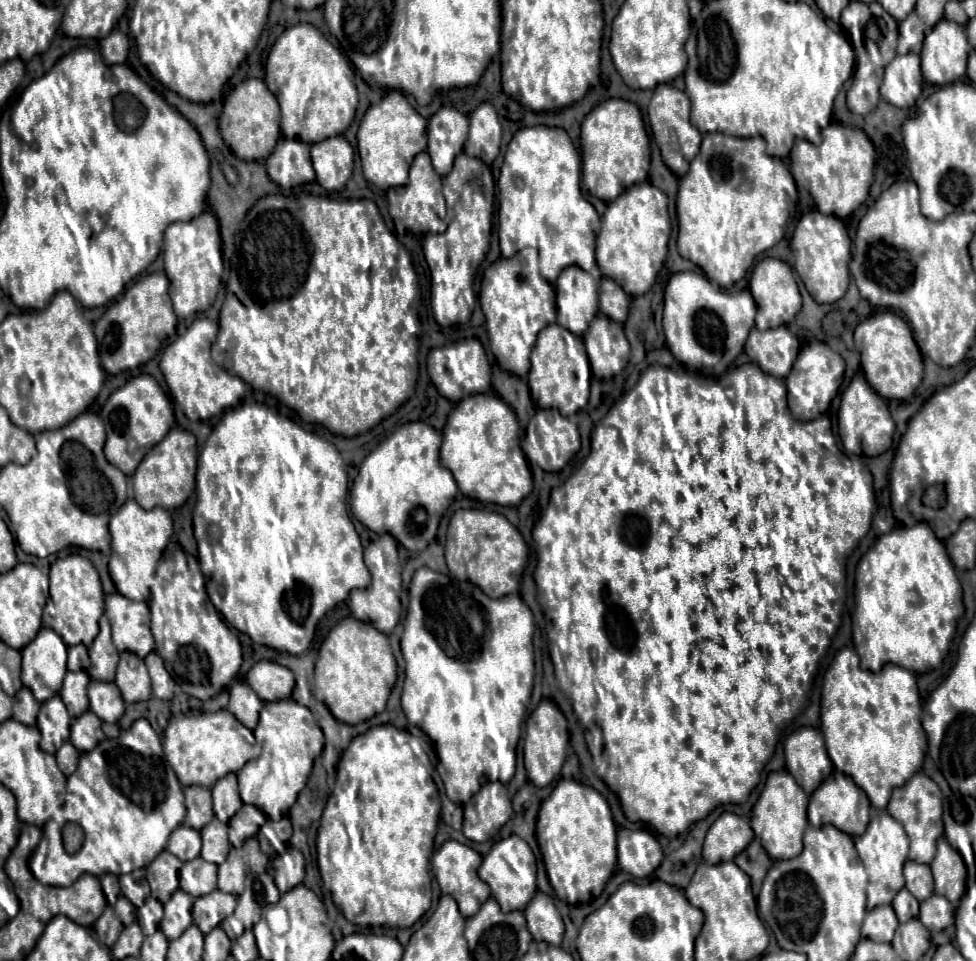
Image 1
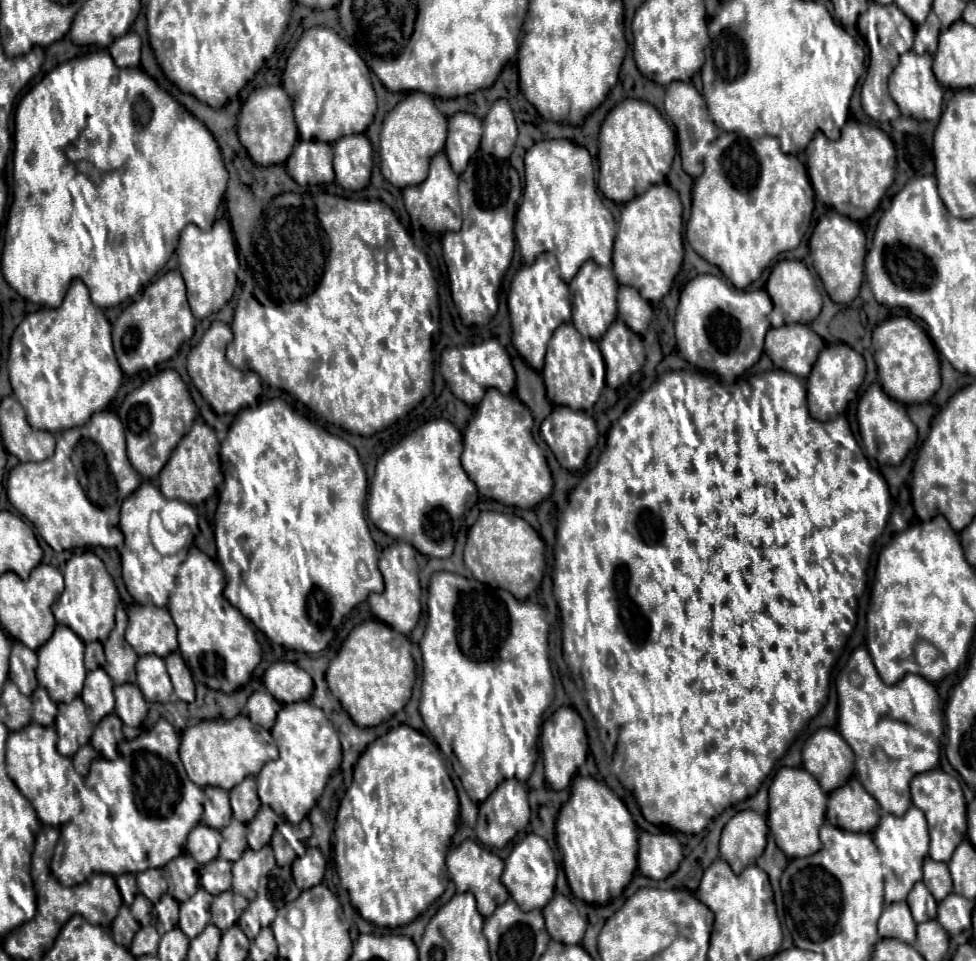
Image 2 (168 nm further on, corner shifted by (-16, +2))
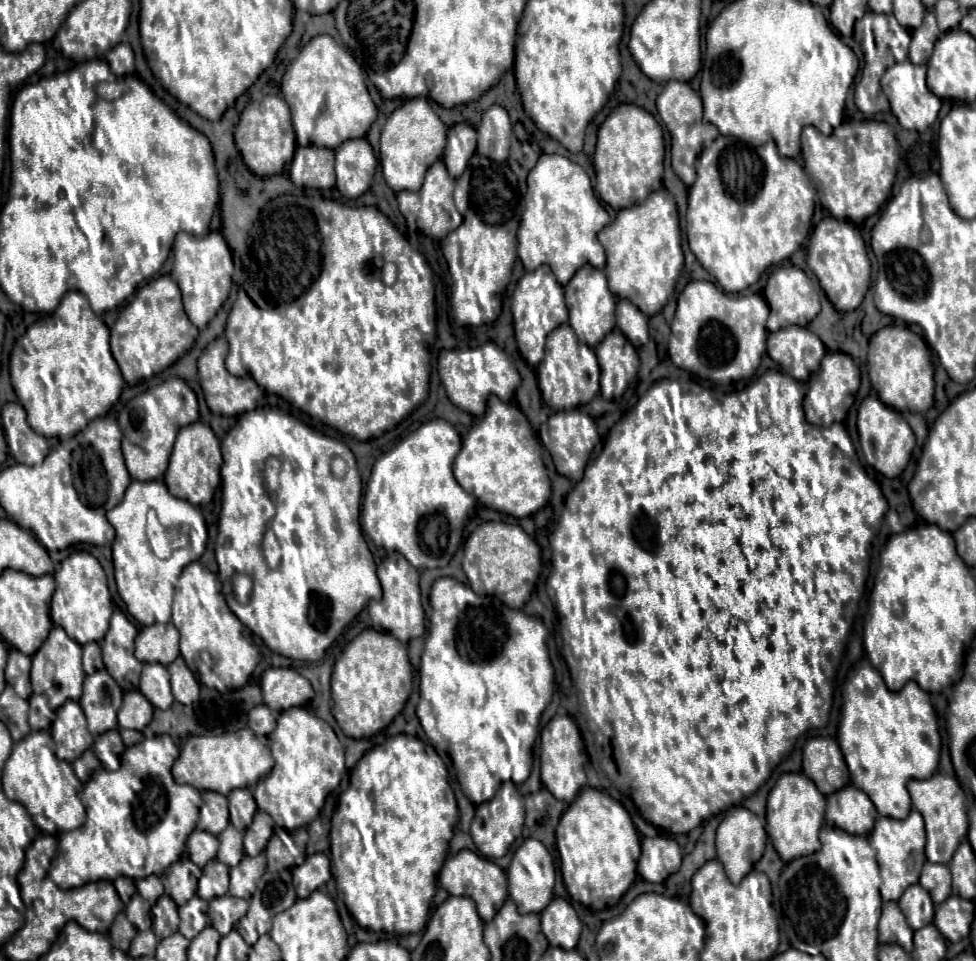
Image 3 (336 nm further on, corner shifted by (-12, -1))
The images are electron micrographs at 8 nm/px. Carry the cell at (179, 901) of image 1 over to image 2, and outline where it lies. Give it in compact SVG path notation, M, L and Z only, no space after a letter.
M198 887L198 891L184 903L180 903L180 921L178 927L186 933L186 937L194 939L208 923L210 923L210 905L212 895Z

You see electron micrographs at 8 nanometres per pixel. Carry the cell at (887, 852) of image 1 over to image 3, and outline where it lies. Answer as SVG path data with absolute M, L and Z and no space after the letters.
M912 810L908 818L894 820L894 818L878 818L874 830L870 832L870 846L876 850L880 876L882 876L882 900L898 900L900 894L918 882L920 870L926 862L924 846L926 846L926 832L924 832L924 820L918 810Z

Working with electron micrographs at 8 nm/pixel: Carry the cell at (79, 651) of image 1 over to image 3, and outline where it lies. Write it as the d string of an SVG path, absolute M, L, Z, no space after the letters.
M90 642L90 644L84 644L82 650L84 650L84 672L94 674L96 670L100 670L102 668L102 664L100 664L100 646L96 642Z

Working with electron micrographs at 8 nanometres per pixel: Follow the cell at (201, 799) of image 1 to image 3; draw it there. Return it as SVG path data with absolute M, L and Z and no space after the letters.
M202 792L202 808L200 808L200 820L198 830L208 830L210 834L218 836L220 830L224 830L228 820L228 798L216 792Z

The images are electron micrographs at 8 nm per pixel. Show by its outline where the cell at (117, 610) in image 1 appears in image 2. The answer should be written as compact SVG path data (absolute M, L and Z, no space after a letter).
M132 603L126 607L126 611L126 641L138 655L154 653L158 657L166 657L178 649L176 625L172 623L166 607Z

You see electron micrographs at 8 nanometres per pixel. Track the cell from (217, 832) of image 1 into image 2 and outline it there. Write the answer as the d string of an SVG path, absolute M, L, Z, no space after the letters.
M232 819L228 827L224 827L222 831L222 843L220 843L220 857L226 861L238 861L242 857L242 853L246 851L248 843L246 843L246 825Z

